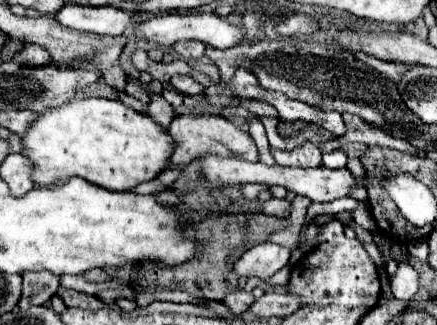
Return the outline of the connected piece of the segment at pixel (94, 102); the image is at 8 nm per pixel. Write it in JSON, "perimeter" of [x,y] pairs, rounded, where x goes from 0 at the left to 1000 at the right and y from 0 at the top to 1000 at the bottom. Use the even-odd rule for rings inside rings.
{"perimeter":[[[192,302],[92,351],[50,425],[50,474],[78,498],[73,554],[92,572],[124,572],[183,542],[247,585],[302,585],[375,529],[394,474],[394,418],[352,363],[284,326],[275,308]]]}

